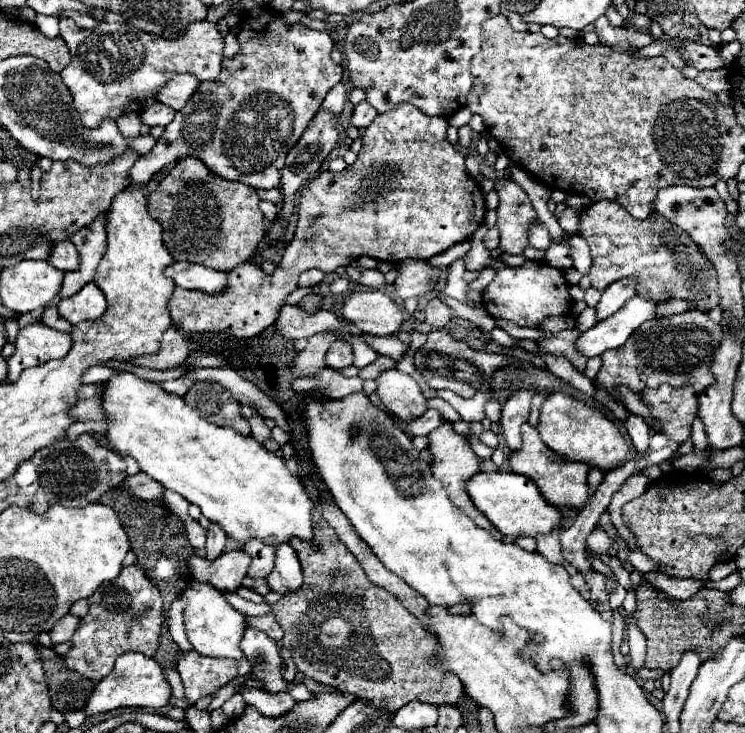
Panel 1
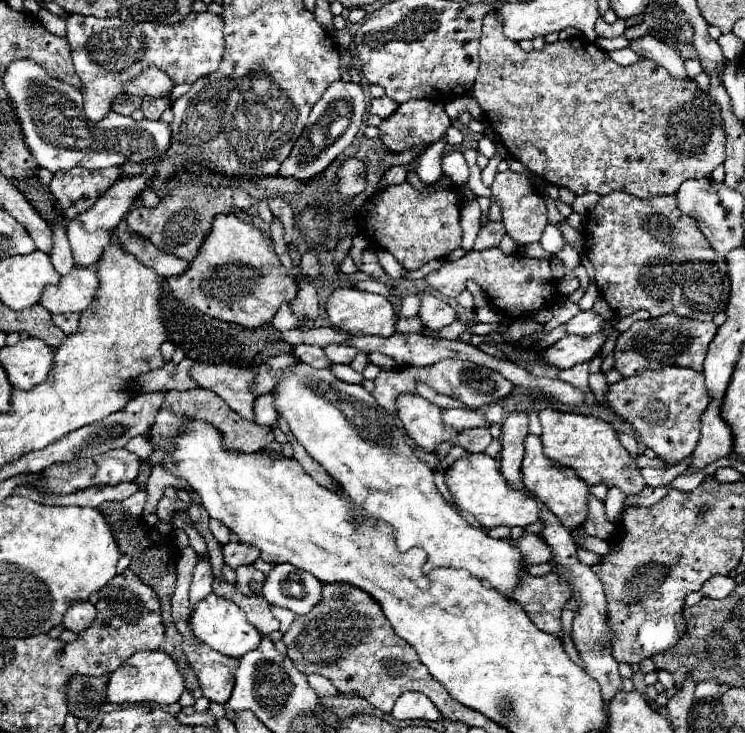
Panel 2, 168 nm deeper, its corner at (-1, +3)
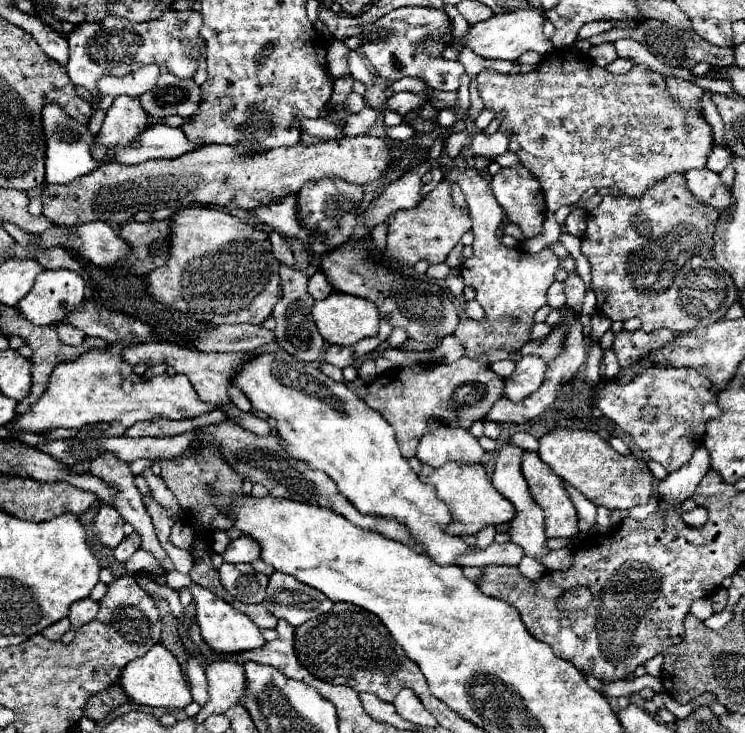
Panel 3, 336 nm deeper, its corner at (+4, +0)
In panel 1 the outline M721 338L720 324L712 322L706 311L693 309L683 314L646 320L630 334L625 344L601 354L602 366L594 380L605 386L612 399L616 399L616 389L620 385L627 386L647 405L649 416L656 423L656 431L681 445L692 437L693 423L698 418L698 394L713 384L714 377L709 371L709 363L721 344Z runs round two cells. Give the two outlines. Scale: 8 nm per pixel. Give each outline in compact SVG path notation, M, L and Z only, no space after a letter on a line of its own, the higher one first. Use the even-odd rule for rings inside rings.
M687 310L683 314L646 320L630 334L625 344L601 354L602 366L595 381L605 386L609 397L616 399L616 389L627 386L640 395L643 389L658 388L661 384L693 386L696 394L713 384L709 371L712 355L721 344L720 324L712 322L706 311Z
M661 384L658 388L647 388L640 392L639 398L647 405L649 416L656 423L656 431L667 439L681 445L692 437L694 420L698 418L698 395L693 386L671 386Z

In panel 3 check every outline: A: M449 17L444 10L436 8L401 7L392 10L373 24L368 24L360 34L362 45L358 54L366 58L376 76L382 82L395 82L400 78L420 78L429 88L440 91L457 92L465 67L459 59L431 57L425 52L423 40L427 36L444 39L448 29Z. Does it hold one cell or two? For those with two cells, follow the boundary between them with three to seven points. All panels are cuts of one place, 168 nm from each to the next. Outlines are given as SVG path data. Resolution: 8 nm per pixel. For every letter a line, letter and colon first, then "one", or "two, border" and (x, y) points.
A: one

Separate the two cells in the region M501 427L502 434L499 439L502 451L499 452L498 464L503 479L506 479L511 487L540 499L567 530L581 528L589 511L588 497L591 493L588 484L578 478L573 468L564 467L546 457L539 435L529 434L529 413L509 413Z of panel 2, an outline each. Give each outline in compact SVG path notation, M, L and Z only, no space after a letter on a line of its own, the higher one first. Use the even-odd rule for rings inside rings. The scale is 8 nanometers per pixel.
M514 411L507 414L503 421L501 441L502 451L499 453L499 468L503 479L514 488L528 493L521 476L521 463L524 457L524 441L529 435L529 413L525 411Z
M527 435L524 447L521 476L525 487L529 489L528 493L540 499L540 502L548 507L567 530L581 528L586 522L589 511L588 497L591 493L588 484L578 478L573 468L564 467L546 457L539 435Z

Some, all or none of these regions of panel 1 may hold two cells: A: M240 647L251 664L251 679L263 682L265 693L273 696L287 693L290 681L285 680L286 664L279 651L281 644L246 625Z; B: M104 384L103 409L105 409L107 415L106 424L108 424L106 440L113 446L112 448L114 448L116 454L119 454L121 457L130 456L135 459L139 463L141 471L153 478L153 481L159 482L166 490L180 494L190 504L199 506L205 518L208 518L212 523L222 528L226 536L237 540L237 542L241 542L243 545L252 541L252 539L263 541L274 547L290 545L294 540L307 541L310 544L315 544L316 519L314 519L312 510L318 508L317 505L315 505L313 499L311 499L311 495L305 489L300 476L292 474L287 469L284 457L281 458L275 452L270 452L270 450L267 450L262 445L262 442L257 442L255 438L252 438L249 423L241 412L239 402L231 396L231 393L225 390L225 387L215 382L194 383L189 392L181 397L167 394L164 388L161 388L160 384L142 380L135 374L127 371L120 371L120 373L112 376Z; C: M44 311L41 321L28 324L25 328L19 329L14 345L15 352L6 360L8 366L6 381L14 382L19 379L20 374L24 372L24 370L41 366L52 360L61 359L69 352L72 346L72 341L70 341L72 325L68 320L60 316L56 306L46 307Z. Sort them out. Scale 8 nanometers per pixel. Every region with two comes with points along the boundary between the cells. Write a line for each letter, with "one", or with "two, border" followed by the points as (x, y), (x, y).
A: one
B: two, border (182, 397), (185, 402), (208, 421), (217, 425), (232, 427), (244, 436), (250, 435)
C: two, border (39, 321), (54, 329), (69, 333)

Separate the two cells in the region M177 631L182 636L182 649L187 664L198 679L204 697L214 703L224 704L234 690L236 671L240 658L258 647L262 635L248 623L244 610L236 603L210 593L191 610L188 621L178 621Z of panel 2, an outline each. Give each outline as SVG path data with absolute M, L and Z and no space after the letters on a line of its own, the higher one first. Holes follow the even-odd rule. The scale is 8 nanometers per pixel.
M210 593L205 599L196 603L191 610L188 624L197 640L202 640L213 651L228 657L242 658L249 651L256 649L263 637L256 627L248 623L244 610L240 609L236 603L215 593Z
M178 621L177 631L182 636L182 649L187 664L198 679L204 697L214 703L224 704L234 690L236 671L240 658L228 657L197 640L188 621Z

